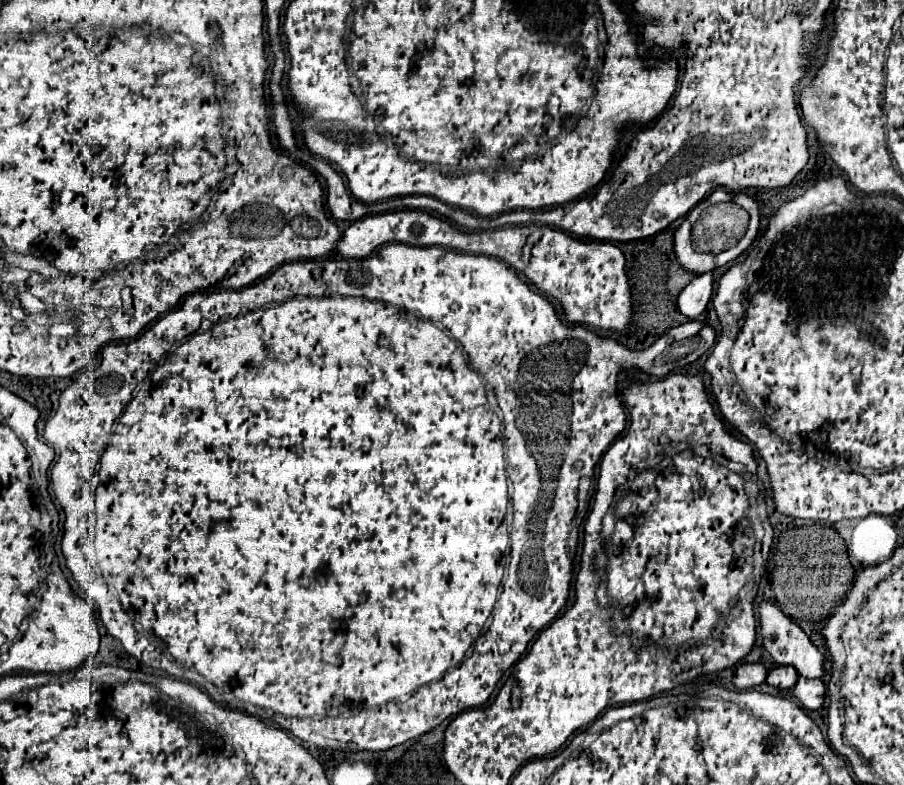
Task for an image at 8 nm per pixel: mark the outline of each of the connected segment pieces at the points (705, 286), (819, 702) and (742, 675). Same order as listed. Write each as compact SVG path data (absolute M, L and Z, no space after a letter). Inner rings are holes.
M705 272L701 276L695 276L679 294L677 306L687 318L697 318L709 304L713 292L713 274Z
M799 678L797 684L793 686L791 690L799 702L807 708L807 710L819 710L825 702L825 682L821 678L815 678L815 680L807 680L807 678Z
M757 662L757 664L741 664L737 670L735 670L735 676L733 676L733 684L739 688L739 690L749 690L749 688L755 688L759 684L763 684L767 680L767 668Z

